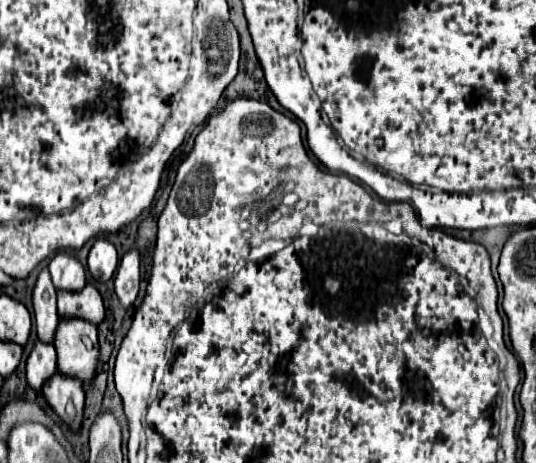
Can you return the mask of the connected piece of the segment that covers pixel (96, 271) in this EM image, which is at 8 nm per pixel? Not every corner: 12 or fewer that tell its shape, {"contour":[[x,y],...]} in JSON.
{"contour":[[97,238],[87,270],[93,282],[107,282],[117,268],[117,250]]}

